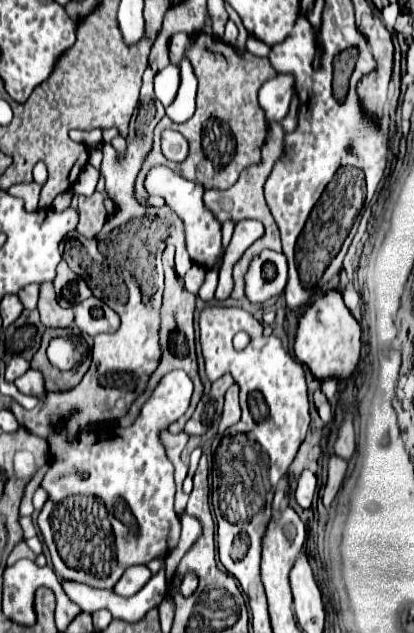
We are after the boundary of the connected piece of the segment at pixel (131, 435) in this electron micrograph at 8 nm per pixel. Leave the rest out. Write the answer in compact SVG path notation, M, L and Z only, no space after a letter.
M173 370L163 376L153 396L141 408L141 414L133 426L121 428L113 424L105 428L93 428L77 438L65 438L61 434L51 438L51 456L55 456L55 464L51 464L51 470L41 482L41 486L49 492L49 500L37 518L37 526L43 532L45 544L51 552L57 576L69 582L83 582L91 588L111 590L129 566L165 558L175 550L181 536L181 518L173 508L175 468L167 456L161 432L187 412L191 394L191 378L183 370Z

